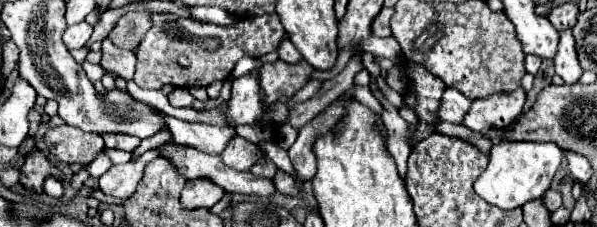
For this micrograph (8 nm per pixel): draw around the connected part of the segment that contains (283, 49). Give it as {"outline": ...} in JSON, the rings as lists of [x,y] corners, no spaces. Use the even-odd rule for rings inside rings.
{"outline":[[[284,39],[280,45],[278,45],[278,53],[280,53],[280,59],[290,63],[290,65],[296,65],[302,61],[302,55],[298,53],[298,49],[290,43],[290,39]]]}

